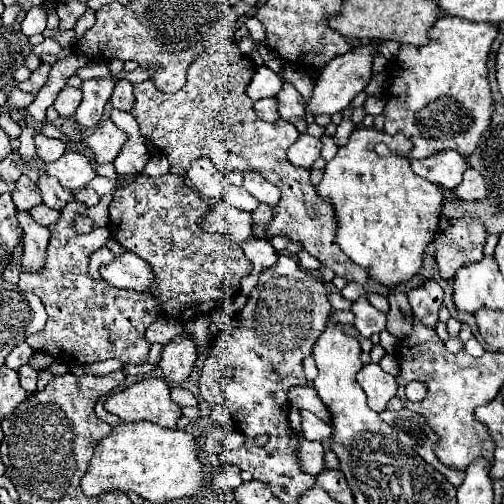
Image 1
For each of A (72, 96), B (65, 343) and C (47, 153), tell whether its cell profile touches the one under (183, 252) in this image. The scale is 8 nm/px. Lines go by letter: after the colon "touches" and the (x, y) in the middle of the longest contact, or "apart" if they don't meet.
A: apart
B: touches (156, 302)
C: apart

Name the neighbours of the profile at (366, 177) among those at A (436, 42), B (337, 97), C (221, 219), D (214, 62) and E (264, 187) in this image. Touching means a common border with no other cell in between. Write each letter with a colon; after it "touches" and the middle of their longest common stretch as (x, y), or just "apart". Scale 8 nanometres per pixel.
A: touches (405, 136)
B: apart
C: apart
D: touches (335, 233)
E: apart

